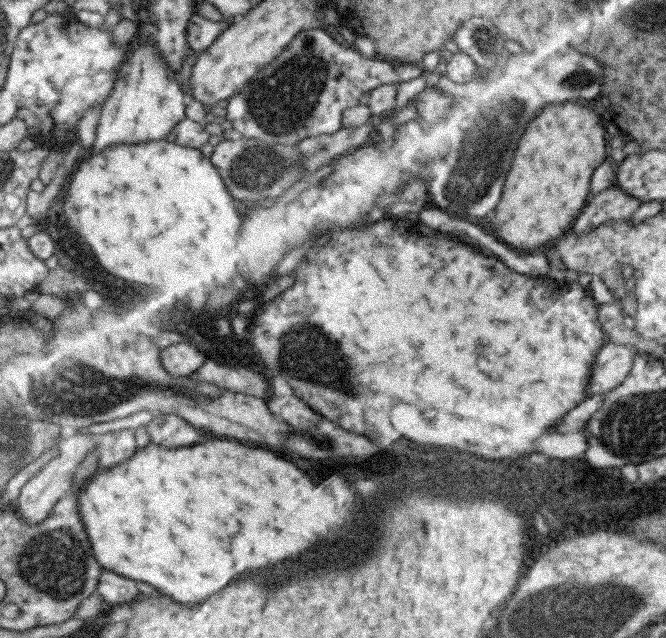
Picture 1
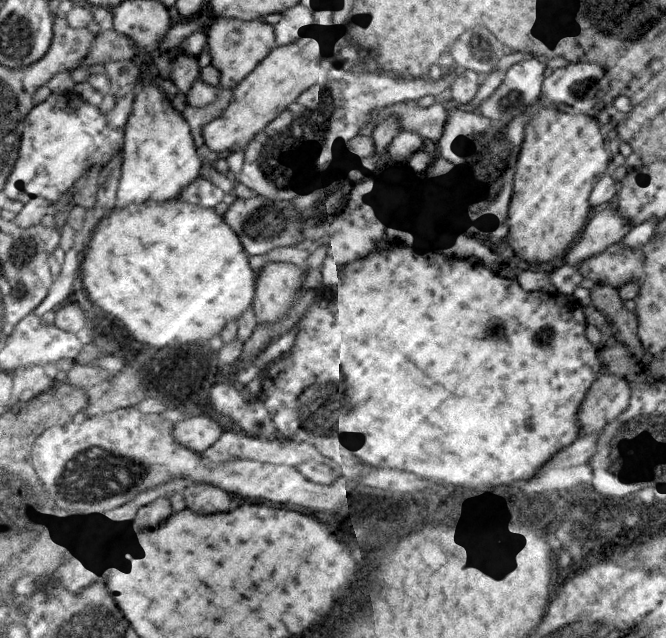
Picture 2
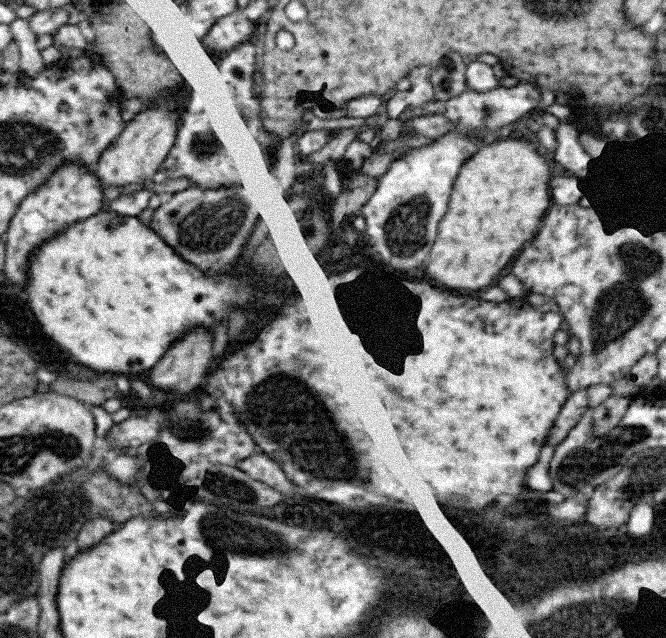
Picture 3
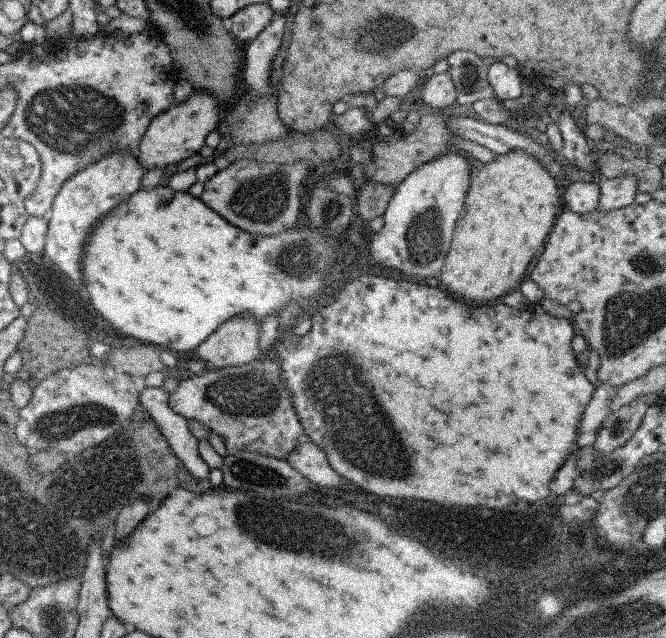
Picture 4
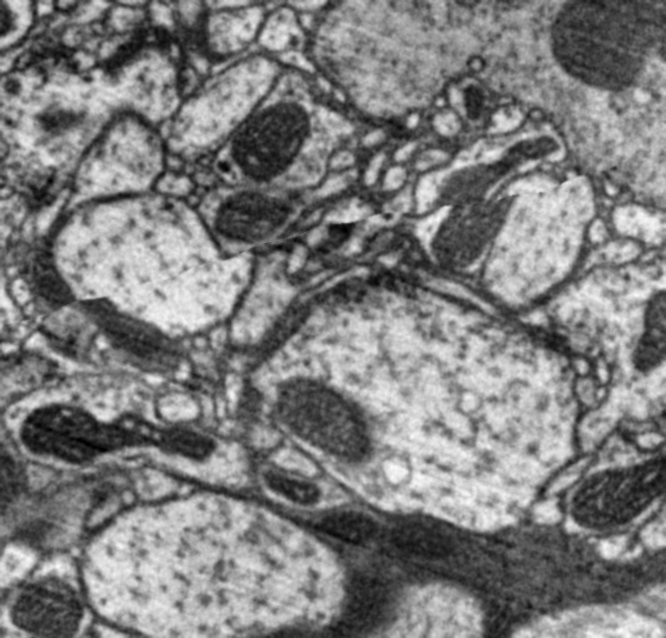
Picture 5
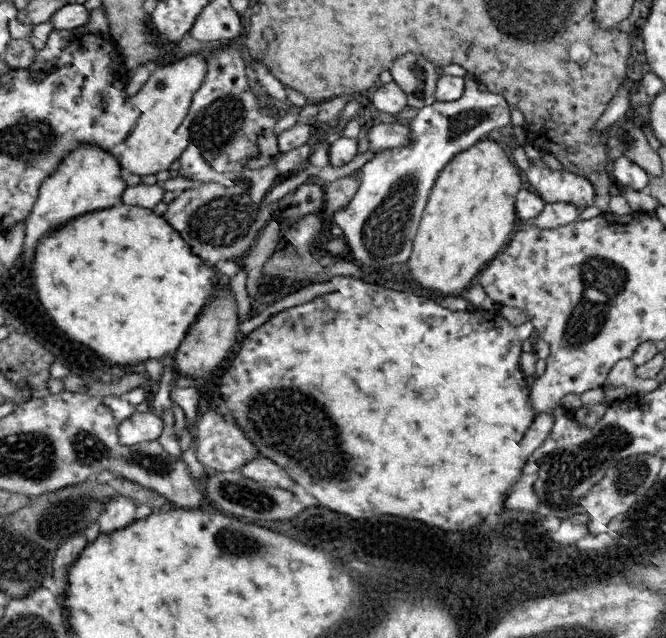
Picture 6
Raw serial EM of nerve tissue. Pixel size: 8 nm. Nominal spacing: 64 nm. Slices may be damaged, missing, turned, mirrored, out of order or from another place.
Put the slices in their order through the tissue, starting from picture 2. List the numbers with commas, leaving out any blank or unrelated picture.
2, 1, 5, 6, 3, 4

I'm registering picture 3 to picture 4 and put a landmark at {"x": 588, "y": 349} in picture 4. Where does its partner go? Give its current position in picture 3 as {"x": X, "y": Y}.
{"x": 572, "y": 344}

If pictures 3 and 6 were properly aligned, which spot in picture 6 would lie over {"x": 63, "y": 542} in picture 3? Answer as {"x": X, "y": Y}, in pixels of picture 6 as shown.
{"x": 79, "y": 539}

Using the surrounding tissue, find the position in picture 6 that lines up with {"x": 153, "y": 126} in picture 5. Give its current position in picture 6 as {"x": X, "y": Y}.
{"x": 112, "y": 137}

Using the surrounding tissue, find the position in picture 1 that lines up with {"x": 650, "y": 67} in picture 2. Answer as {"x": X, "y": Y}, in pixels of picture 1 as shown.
{"x": 661, "y": 60}

